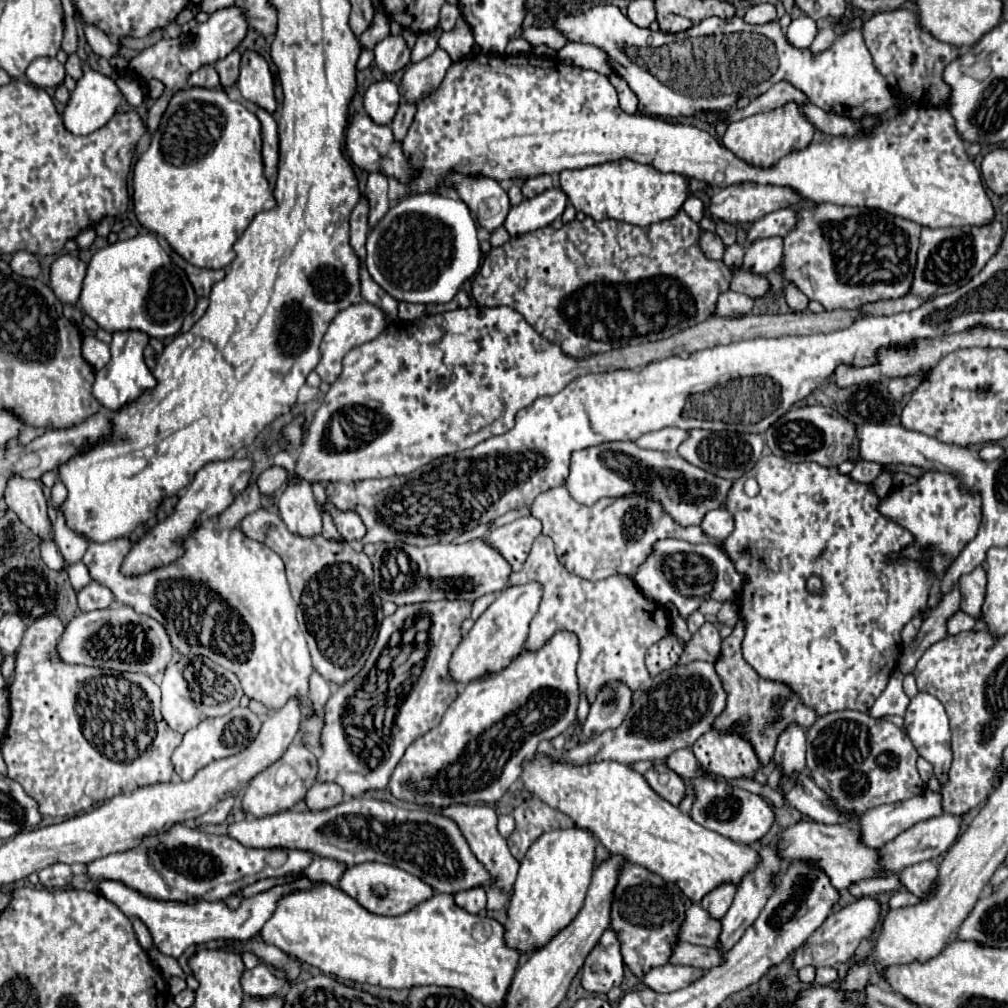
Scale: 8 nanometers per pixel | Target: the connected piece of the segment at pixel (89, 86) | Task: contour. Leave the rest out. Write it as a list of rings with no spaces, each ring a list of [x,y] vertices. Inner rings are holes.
[[[83,61],[83,75],[81,75],[81,79],[77,79],[77,85],[75,85],[75,89],[71,91],[71,97],[69,97],[67,105],[65,105],[63,125],[65,125],[67,131],[71,131],[73,135],[89,135],[89,133],[97,131],[99,127],[103,127],[103,125],[115,115],[115,111],[117,111],[117,107],[119,107],[121,101],[123,101],[123,95],[121,95],[121,91],[117,89],[117,85],[115,85],[109,77],[105,77],[105,75],[101,75],[101,73],[97,73],[97,71],[93,71],[93,69]]]

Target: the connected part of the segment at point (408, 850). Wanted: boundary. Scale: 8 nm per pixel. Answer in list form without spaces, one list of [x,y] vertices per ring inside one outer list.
[[[353,797],[349,801],[343,801],[331,809],[323,811],[281,811],[275,815],[259,817],[259,819],[245,819],[241,823],[229,825],[229,835],[243,843],[245,847],[261,847],[261,849],[273,849],[273,847],[285,847],[285,849],[299,849],[309,851],[319,857],[337,859],[345,865],[357,865],[365,861],[377,861],[387,865],[397,865],[411,875],[419,877],[423,883],[431,885],[437,893],[449,893],[455,895],[459,891],[467,891],[473,887],[491,887],[491,875],[489,871],[475,859],[471,853],[463,833],[459,827],[433,811],[427,809],[403,809],[389,801],[381,801],[375,797]]]

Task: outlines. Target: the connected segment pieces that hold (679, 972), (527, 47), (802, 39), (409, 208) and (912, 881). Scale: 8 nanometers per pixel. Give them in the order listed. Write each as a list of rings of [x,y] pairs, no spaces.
[[[663,965],[663,967],[653,967],[645,975],[645,985],[657,993],[671,993],[677,989],[683,989],[697,981],[703,975],[701,969],[697,967],[685,967],[685,965]]]
[[[522,37],[512,38],[505,49],[507,55],[529,55],[532,52],[532,46]]]
[[[807,15],[793,19],[787,29],[787,39],[797,49],[807,49],[813,43],[815,35],[817,35],[817,23]]]
[[[441,193],[401,199],[367,237],[365,265],[373,281],[397,301],[449,303],[461,283],[477,273],[479,261],[477,225],[469,207]]]
[[[923,861],[923,863],[917,863],[917,865],[911,865],[911,867],[905,867],[899,877],[903,881],[903,885],[917,897],[929,897],[935,889],[935,883],[937,883],[937,865],[933,865],[931,861]]]

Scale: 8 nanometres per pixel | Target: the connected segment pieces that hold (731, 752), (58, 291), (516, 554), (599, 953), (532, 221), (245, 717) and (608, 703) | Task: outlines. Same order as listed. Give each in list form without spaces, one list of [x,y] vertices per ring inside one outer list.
[[[711,729],[701,735],[691,749],[695,749],[701,767],[727,779],[741,775],[753,777],[759,767],[755,749],[737,731]]]
[[[65,253],[51,263],[49,275],[51,275],[51,287],[55,295],[63,303],[75,305],[81,293],[83,277],[85,277],[85,263],[77,255]]]
[[[525,515],[525,517],[515,519],[509,525],[489,531],[483,541],[495,547],[505,557],[505,561],[511,565],[513,571],[519,571],[537,535],[541,535],[539,519],[535,519],[533,515]]]
[[[607,929],[583,963],[581,985],[589,993],[607,993],[611,987],[621,985],[623,969],[621,943],[615,931]]]
[[[553,187],[533,199],[523,199],[519,205],[515,205],[515,210],[504,219],[505,229],[509,231],[511,237],[515,237],[547,227],[557,217],[561,217],[565,205],[567,205],[567,195],[559,187]]]
[[[237,707],[229,715],[215,717],[215,719],[205,719],[195,729],[187,731],[183,735],[181,745],[173,751],[175,773],[181,779],[191,779],[199,769],[209,765],[211,761],[217,761],[217,759],[223,759],[223,757],[229,757],[229,755],[237,755],[243,749],[243,743],[245,745],[249,743],[251,733],[255,737],[255,733],[259,733],[259,729],[261,729],[261,721],[249,707]]]
[[[607,683],[599,689],[595,703],[591,703],[589,715],[583,725],[583,735],[595,737],[607,729],[615,729],[627,717],[633,703],[633,691],[625,683]]]

